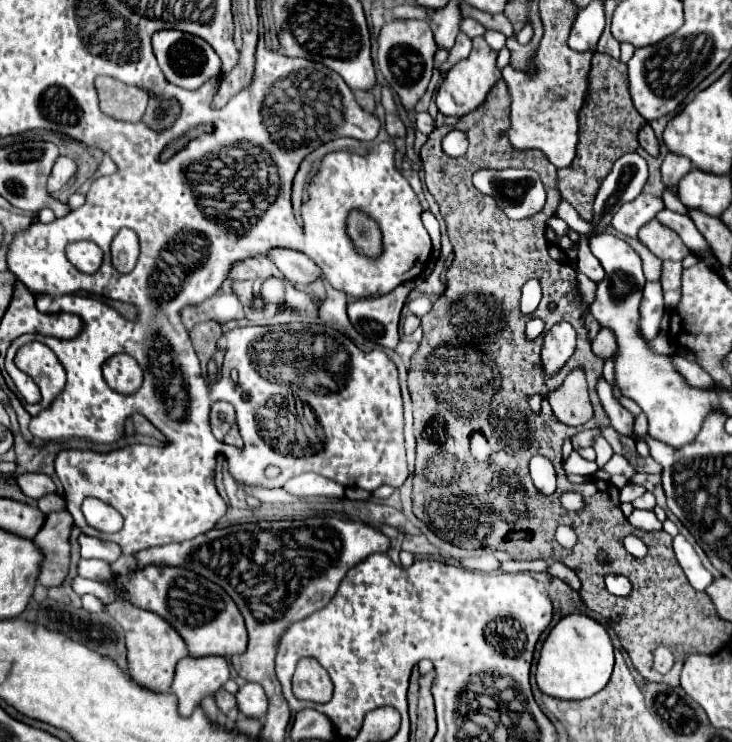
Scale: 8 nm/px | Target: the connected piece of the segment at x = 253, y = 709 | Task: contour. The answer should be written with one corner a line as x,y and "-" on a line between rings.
247,683
237,691
237,705
243,715
253,719
263,719
267,713
267,695
261,685

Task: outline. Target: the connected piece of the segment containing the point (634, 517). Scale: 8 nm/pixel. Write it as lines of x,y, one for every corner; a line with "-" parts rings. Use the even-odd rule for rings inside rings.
635,509
629,517
629,523
641,531
659,531
661,529
661,521
655,517
653,511
641,511

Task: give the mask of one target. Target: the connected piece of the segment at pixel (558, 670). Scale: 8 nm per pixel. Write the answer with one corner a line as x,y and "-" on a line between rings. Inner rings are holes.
567,615
549,633
537,661
537,687
557,699
587,699
599,693
613,671
613,643
607,629
587,615

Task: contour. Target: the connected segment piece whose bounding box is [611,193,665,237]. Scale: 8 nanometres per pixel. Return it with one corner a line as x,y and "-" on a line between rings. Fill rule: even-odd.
641,193
639,197
635,197
631,203
625,203
613,217
611,225
629,237
637,237
639,229
649,223
659,211
663,211
663,199
649,195
649,193

